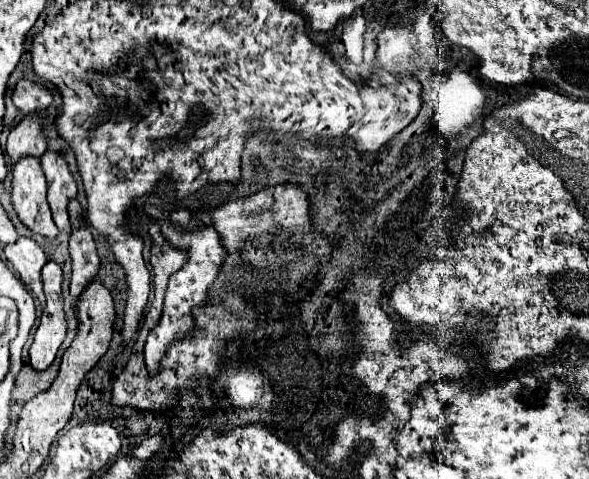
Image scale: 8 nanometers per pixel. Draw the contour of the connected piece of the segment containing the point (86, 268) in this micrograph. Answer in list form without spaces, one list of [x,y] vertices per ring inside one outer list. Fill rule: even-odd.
[[[78,217],[72,221],[72,233],[68,241],[68,251],[72,257],[72,277],[70,277],[70,293],[76,299],[82,293],[82,287],[96,275],[100,261],[96,255],[96,243],[92,233],[76,233],[86,229],[86,219]]]

